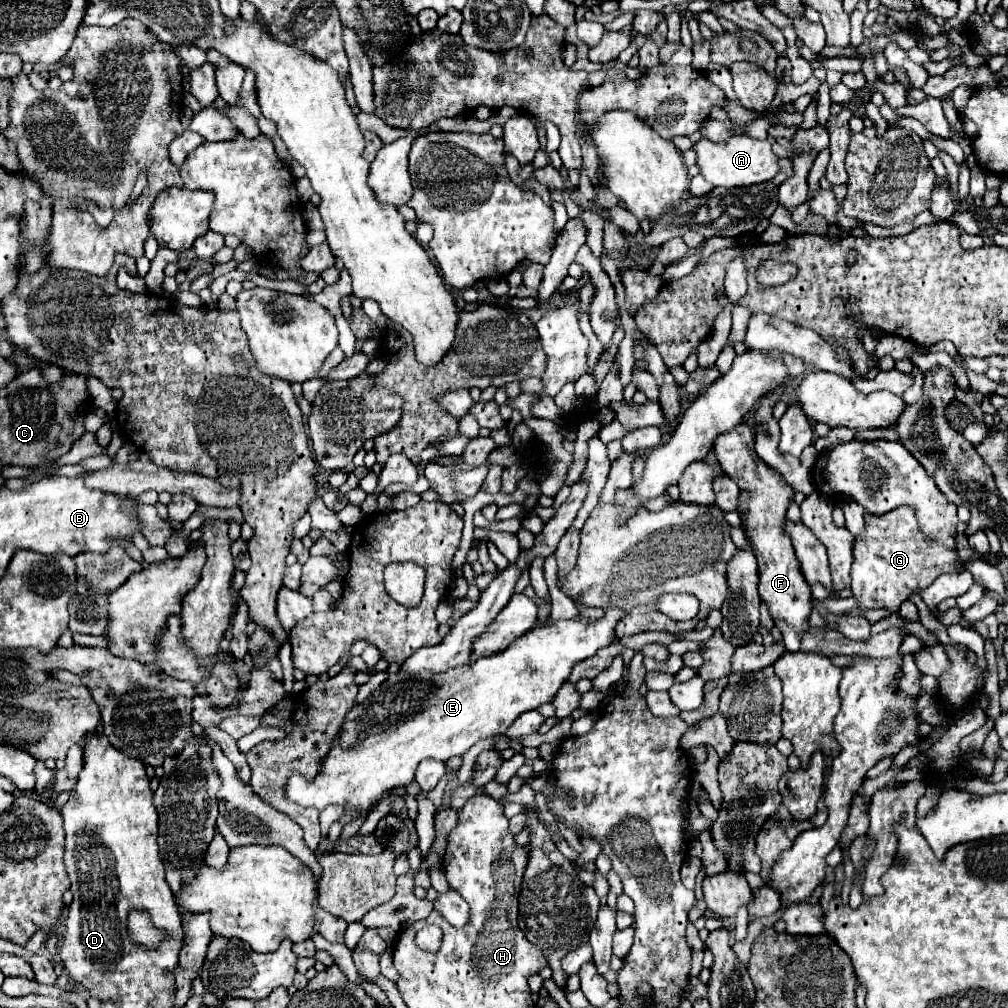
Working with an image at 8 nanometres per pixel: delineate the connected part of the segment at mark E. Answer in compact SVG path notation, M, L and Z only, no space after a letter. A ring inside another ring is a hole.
M607 608L601 620L577 618L577 620L555 620L555 622L537 622L531 632L525 632L515 640L507 650L493 654L489 658L477 660L473 666L459 666L451 672L441 674L417 674L417 676L401 676L385 680L379 690L375 690L365 704L349 710L339 738L341 742L327 754L323 762L323 774L319 774L313 782L307 782L301 774L293 774L285 786L285 794L291 802L301 806L315 806L317 810L325 810L331 804L355 804L355 812L351 816L343 816L341 822L351 822L361 810L371 810L371 804L391 788L405 786L413 780L415 770L421 760L433 758L447 762L453 756L463 756L473 744L483 738L505 734L507 728L521 716L523 712L535 710L547 702L551 702L557 690L567 682L573 664L579 660L595 656L597 650L609 646L613 642L615 626L621 620L621 608Z

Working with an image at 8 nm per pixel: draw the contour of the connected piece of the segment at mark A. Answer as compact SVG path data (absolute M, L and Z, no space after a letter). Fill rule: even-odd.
M731 136L723 142L713 142L709 138L701 138L693 144L693 150L697 152L697 166L701 170L701 176L713 186L751 186L767 182L779 172L777 156L773 154L769 140L757 140L751 136Z

